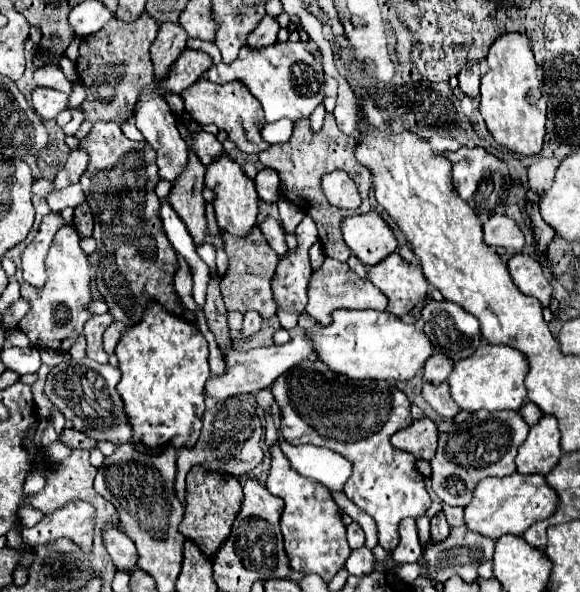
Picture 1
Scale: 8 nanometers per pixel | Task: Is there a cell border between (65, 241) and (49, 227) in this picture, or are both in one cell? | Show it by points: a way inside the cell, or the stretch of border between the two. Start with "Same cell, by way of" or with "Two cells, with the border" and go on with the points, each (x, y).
Two cells, with the border (23, 278), (28, 284), (37, 289), (42, 289), (43, 285), (46, 285), (47, 272), (45, 261), (47, 253), (58, 230), (62, 226), (67, 225)

